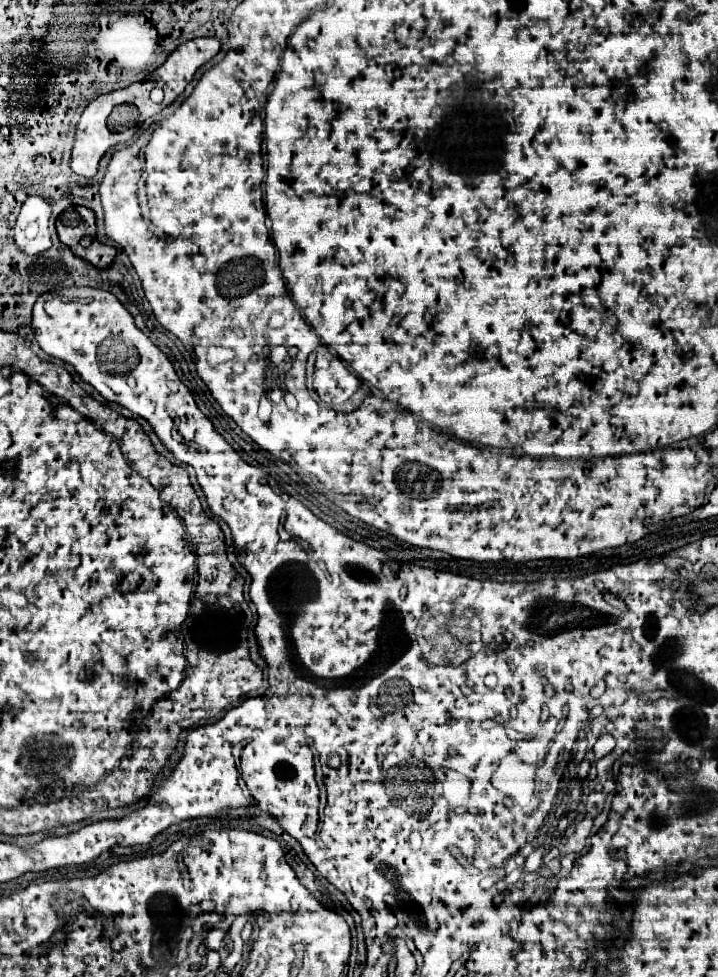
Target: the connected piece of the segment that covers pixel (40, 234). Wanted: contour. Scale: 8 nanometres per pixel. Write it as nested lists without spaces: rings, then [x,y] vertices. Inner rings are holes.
[[[29,197],[15,223],[15,243],[27,253],[37,255],[51,247],[49,217],[51,203],[43,197]]]

